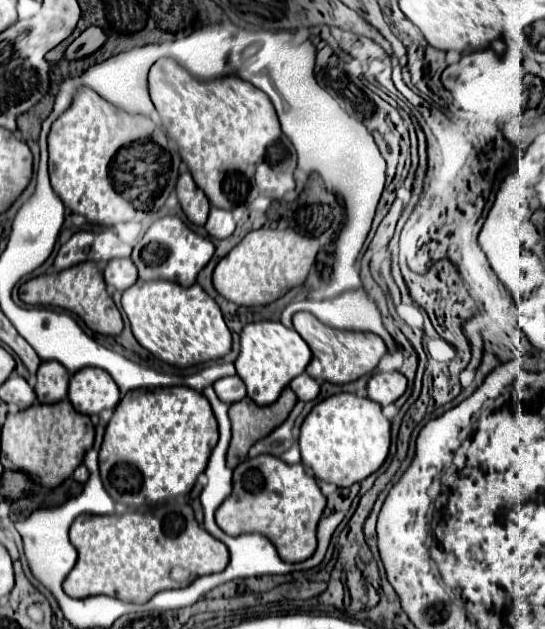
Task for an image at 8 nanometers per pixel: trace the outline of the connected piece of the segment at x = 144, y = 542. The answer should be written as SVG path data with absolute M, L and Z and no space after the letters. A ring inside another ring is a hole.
M173 499L149 509L127 511L125 515L79 515L69 529L69 537L73 547L79 551L79 559L73 571L63 581L63 591L75 599L85 599L91 595L111 595L125 603L147 603L159 591L187 587L195 577L219 573L229 563L227 547L199 527L193 509L187 503L179 503ZM173 567L181 567L181 573L177 573L175 579L171 577Z

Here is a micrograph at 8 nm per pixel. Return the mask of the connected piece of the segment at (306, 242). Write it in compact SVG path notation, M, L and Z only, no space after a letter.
M293 229L251 231L217 263L213 271L213 287L221 297L237 305L269 305L283 297L289 289L305 283L319 249L321 243L317 239L303 237Z

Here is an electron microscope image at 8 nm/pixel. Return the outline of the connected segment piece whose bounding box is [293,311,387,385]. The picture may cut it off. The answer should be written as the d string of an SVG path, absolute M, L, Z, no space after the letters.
M305 311L293 315L293 327L313 351L313 359L307 365L305 373L315 377L317 381L329 381L329 383L335 383L335 385L357 381L359 377L371 373L377 367L379 359L387 351L385 343L373 333L339 331L339 329L323 325L317 317L313 317L311 313L305 313Z

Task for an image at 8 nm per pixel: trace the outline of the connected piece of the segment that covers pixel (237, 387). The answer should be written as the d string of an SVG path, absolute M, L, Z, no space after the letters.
M233 375L233 377L223 377L223 379L215 381L213 389L215 389L217 397L219 397L223 403L227 403L227 405L237 403L237 401L241 401L241 399L245 397L245 385L243 385L243 381L241 381L237 375Z

